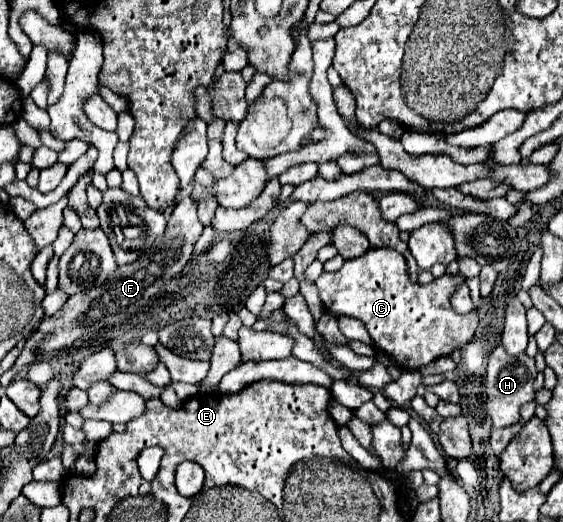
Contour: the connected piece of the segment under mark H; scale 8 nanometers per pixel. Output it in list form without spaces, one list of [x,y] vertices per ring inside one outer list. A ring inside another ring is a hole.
[[[497,346],[491,356],[489,356],[489,366],[487,366],[487,412],[493,420],[495,428],[505,428],[513,426],[521,420],[519,408],[525,402],[531,402],[535,398],[533,390],[533,380],[537,376],[535,368],[535,358],[521,354],[521,356],[511,356],[505,352],[503,346]]]

